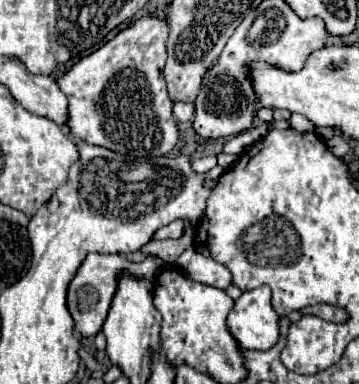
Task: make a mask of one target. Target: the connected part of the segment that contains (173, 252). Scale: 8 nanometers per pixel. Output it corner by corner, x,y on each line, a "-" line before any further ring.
187,227
187,233
175,241
175,239
165,239
165,241
149,241
141,251
143,253
151,253
151,255
157,255
159,259
167,261
167,263
175,263
175,259
179,259
179,255
191,247
193,243
193,237
191,237
191,227

